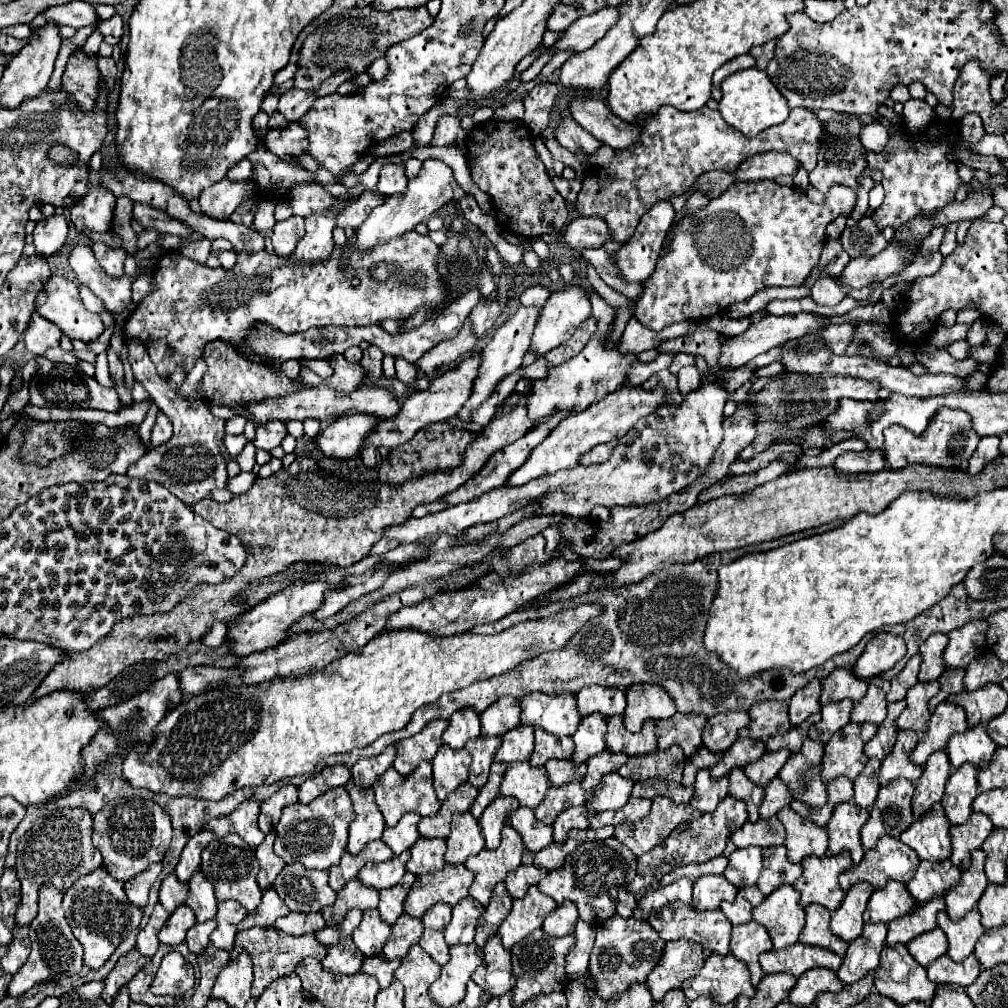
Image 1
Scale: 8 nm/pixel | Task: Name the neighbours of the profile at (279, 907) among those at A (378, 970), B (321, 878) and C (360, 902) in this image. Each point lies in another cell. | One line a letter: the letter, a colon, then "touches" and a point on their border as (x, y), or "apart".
A: apart
B: touches (281, 898)
C: apart

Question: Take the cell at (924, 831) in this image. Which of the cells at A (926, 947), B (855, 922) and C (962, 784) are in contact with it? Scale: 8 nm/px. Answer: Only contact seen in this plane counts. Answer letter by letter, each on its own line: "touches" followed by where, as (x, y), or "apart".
A: apart
B: apart
C: touches (945, 814)

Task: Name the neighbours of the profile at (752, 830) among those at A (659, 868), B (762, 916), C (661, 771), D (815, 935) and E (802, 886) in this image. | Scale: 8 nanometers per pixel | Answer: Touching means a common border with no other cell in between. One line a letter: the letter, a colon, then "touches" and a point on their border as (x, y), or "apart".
A: touches (737, 828)
B: apart
C: apart
D: apart
E: apart

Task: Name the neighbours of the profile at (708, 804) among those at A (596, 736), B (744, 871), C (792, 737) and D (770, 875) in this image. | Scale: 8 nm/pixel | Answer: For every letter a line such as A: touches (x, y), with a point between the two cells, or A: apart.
A: apart
B: apart
C: apart
D: apart

